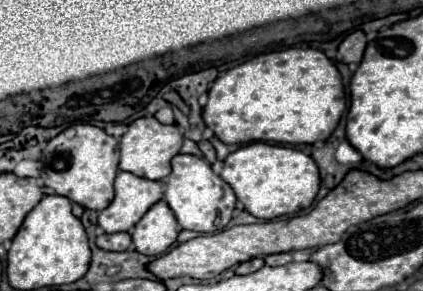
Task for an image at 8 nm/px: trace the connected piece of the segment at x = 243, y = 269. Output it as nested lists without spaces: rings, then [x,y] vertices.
[[[257,257],[257,259],[245,261],[245,263],[241,263],[239,267],[235,267],[235,273],[237,273],[237,275],[249,275],[249,273],[255,273],[255,271],[259,271],[263,265],[265,265],[265,261],[263,261],[261,257]]]

